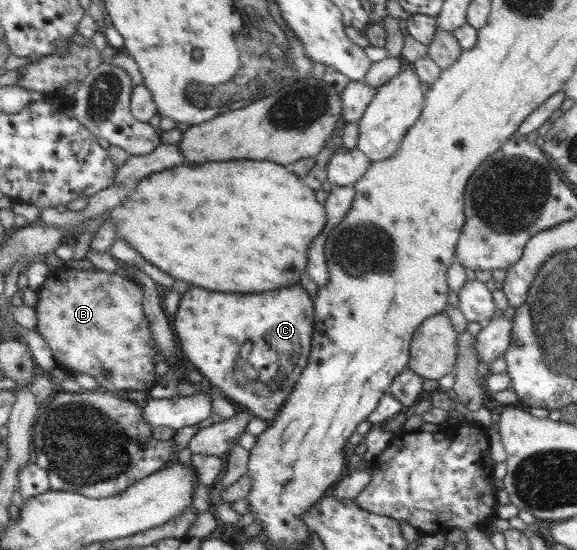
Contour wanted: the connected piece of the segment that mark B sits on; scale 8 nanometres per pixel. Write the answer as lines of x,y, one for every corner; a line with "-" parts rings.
60,266
50,272
37,293
38,300
34,307
36,327
52,350
58,367
94,377
105,392
148,392
154,386
163,368
161,351
152,337
150,321
146,320
142,304
143,291
138,283
99,269
76,270

